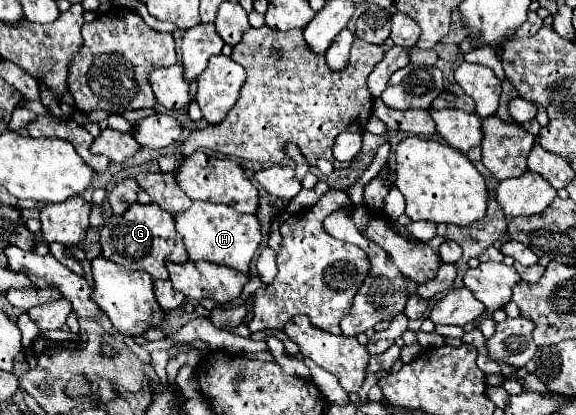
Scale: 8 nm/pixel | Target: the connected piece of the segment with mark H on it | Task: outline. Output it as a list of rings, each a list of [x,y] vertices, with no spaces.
[[[194,202],[186,212],[176,214],[176,228],[184,238],[190,260],[206,260],[212,264],[230,266],[242,274],[248,274],[250,262],[262,242],[262,226],[258,218],[254,214],[240,214],[226,204]]]

